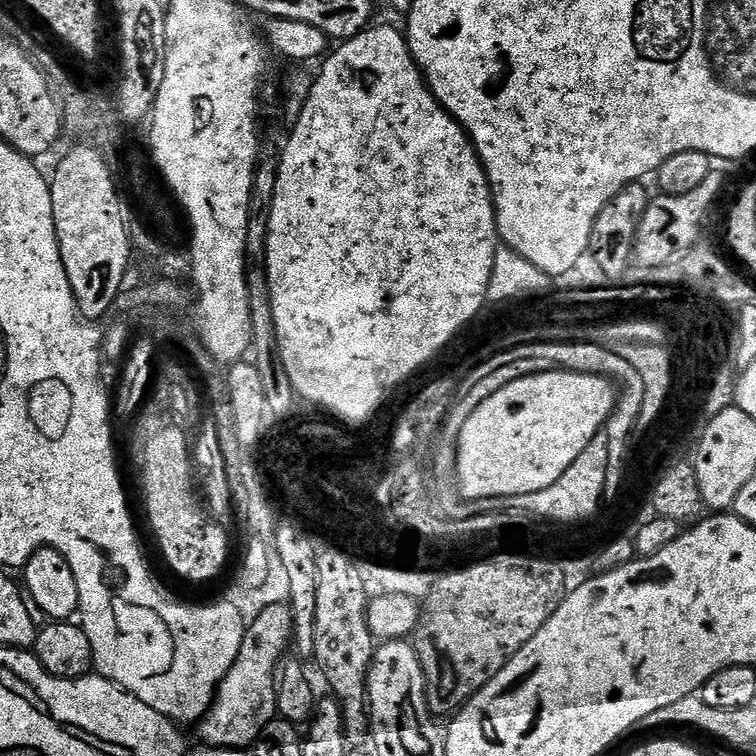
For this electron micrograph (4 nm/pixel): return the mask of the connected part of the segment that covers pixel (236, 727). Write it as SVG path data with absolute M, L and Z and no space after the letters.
M287 603L269 604L262 608L245 627L238 658L217 688L216 699L212 701L212 707L199 725L200 732L204 735L203 743L209 748L251 749L268 723L277 719L278 665L284 647L289 647L293 639L292 614Z

